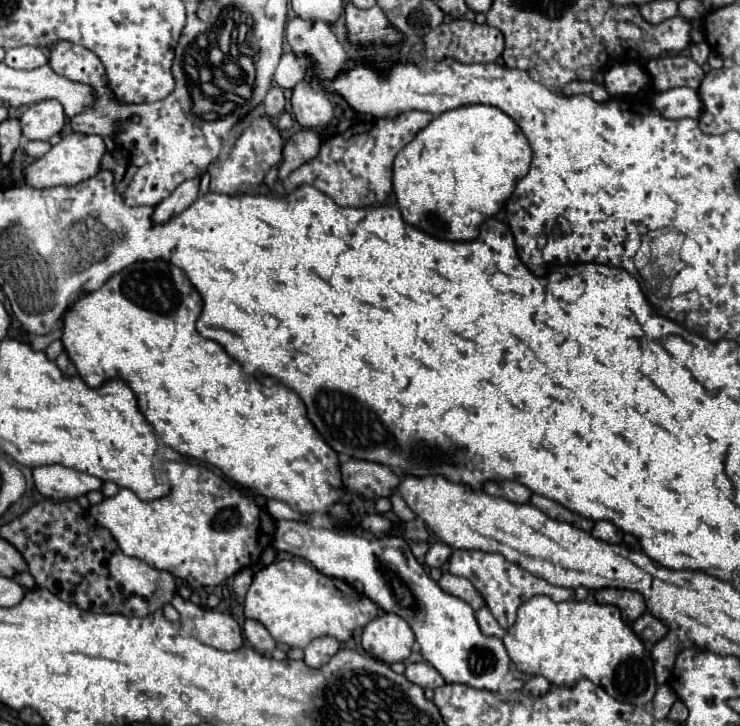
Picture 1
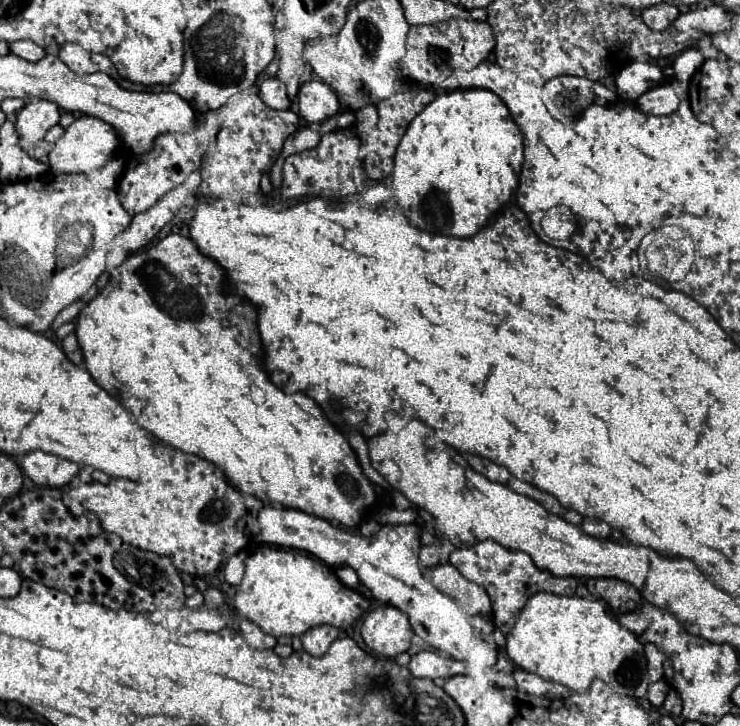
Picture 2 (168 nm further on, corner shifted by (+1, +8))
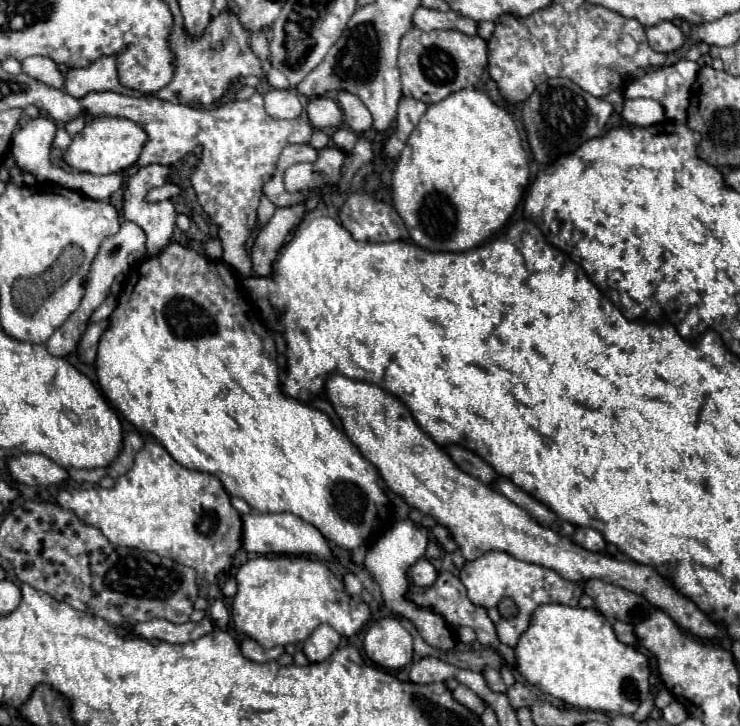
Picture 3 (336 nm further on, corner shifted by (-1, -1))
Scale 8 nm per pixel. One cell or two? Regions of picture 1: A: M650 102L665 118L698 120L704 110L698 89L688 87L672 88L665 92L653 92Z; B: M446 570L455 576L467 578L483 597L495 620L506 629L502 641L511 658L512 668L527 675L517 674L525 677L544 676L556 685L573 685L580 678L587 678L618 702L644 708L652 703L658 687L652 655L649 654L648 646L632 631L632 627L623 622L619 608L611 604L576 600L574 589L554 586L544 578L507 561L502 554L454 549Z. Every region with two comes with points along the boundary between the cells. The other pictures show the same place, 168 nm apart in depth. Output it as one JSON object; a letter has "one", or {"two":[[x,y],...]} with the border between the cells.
{"A":"one","B":{"two":[[573,599],[555,601],[548,595],[533,595],[517,609],[514,621],[506,629]]}}

